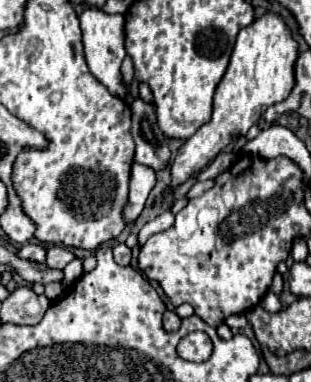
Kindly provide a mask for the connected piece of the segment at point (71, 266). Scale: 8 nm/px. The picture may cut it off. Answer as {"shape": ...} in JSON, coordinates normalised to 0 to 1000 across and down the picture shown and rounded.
{"shape":[[[238,678],[232,688],[219,688],[219,694],[199,704],[199,715],[206,715],[199,751],[219,757],[219,751],[225,751],[232,741],[244,741],[244,736],[257,730],[257,720],[264,720],[264,683],[257,683],[257,678]]]}

